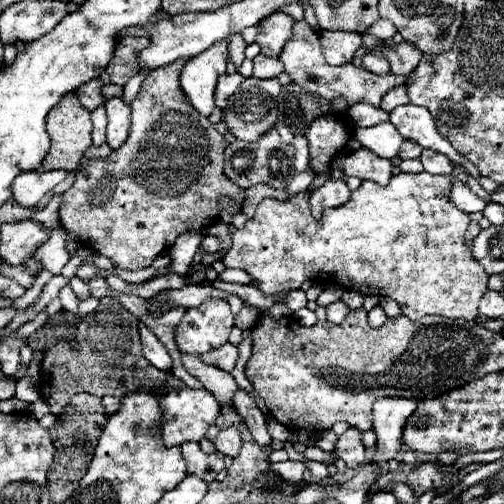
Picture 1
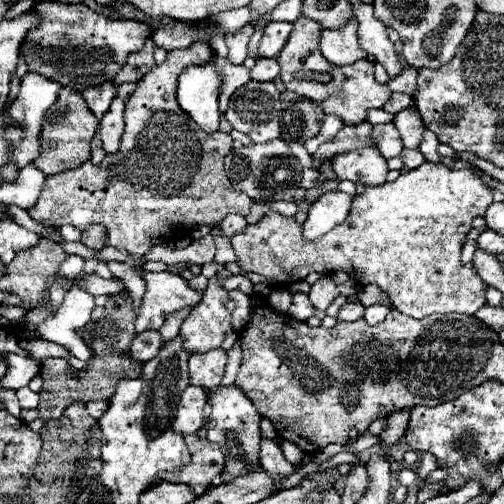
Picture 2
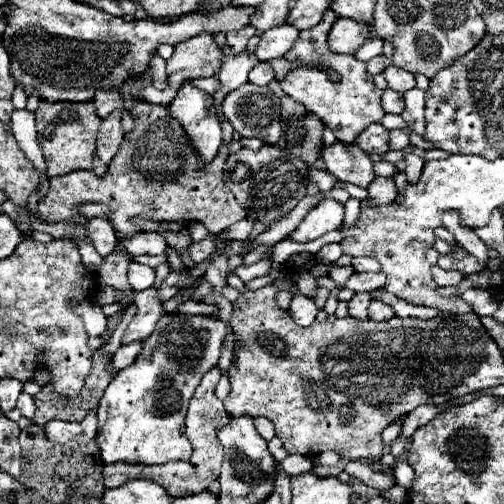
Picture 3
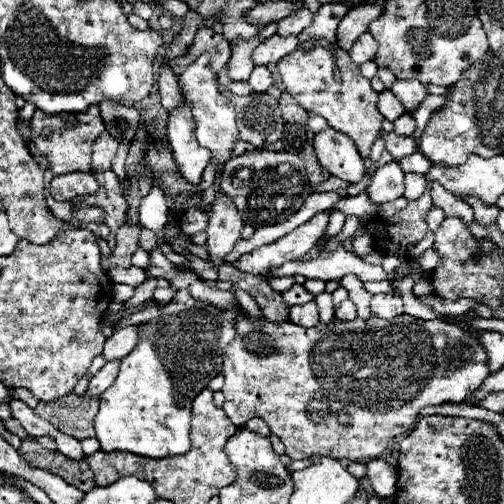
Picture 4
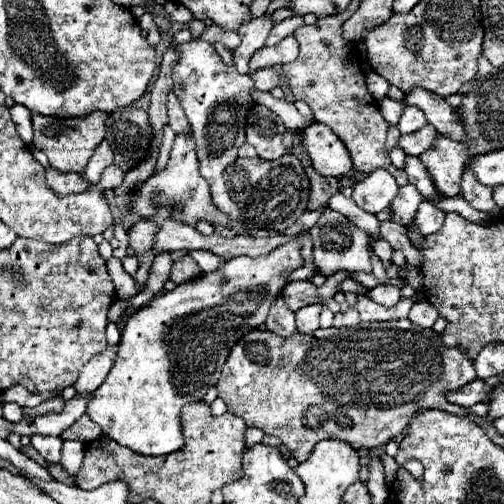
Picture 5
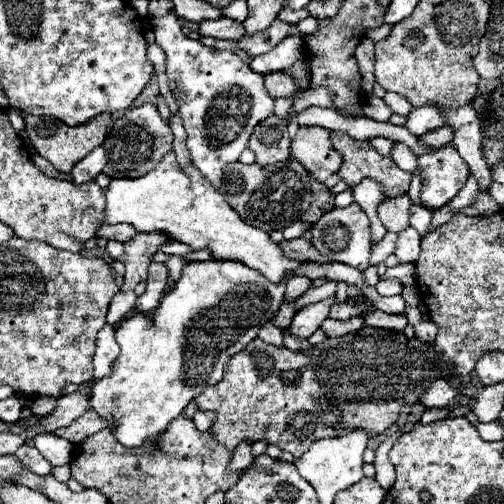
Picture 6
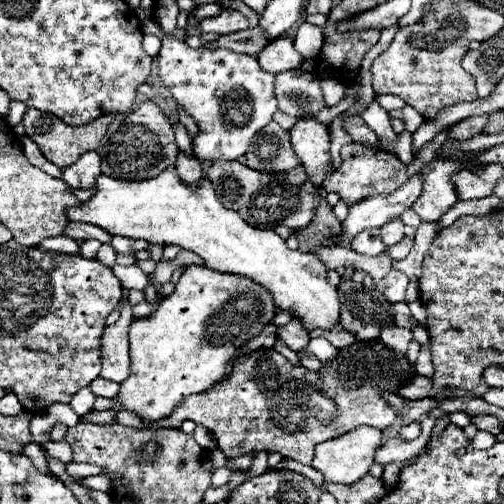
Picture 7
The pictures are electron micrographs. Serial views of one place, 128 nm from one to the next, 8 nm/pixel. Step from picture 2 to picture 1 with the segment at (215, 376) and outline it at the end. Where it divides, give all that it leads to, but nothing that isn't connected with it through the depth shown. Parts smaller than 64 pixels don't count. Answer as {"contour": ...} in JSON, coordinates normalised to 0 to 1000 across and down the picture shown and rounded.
{"contour":[[[448,679],[448,683],[440,683],[437,690],[429,690],[429,694],[421,694],[421,698],[409,698],[409,702],[401,702],[401,706],[405,706],[405,718],[429,722],[433,730],[444,730],[444,734],[460,738],[464,726],[468,726],[468,718],[472,718],[472,687]]]}

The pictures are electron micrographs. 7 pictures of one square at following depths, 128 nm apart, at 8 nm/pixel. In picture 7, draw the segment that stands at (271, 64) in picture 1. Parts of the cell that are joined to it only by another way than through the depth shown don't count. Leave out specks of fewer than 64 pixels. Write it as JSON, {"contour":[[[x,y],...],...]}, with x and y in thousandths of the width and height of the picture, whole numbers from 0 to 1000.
{"contour":[[[556,143],[548,147],[548,194],[552,214],[575,230],[623,226],[643,214],[643,194],[635,183],[635,155],[611,143]]]}

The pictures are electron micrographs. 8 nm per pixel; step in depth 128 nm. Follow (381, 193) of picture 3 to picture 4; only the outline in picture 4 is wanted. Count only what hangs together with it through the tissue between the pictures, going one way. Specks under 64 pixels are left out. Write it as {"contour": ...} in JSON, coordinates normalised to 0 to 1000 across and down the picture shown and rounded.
{"contour":[[[722,377],[722,381],[714,381],[710,389],[702,389],[702,393],[679,393],[659,417],[679,417],[687,429],[690,425],[702,425],[702,429],[714,429],[714,433],[726,433],[726,429],[750,429],[750,417],[754,417],[754,409],[746,405],[746,401],[738,401],[734,397],[734,389],[730,389],[730,381]]]}

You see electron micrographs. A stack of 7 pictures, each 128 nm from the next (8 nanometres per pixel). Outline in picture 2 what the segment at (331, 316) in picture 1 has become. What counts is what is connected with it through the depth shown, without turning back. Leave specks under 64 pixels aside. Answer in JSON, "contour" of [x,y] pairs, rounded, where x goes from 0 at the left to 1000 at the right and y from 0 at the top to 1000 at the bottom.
{"contour":[[[687,599],[671,619],[671,639],[698,639],[718,631],[718,623],[722,623],[722,607],[714,599]]]}

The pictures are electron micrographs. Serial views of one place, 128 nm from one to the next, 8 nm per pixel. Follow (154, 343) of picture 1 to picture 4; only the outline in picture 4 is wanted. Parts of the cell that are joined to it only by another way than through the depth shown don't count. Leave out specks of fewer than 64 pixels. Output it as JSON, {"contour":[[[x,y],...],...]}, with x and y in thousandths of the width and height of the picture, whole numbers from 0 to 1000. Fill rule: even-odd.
{"contour":[[[258,528],[258,532],[226,532],[218,540],[218,552],[222,560],[246,560],[246,563],[258,563],[258,567],[278,567],[294,556],[290,548],[290,536],[282,532],[270,532],[270,528]],[[226,714],[226,718],[210,718],[206,730],[187,742],[187,750],[179,754],[179,766],[175,766],[175,782],[187,782],[187,786],[198,786],[214,766],[222,764],[222,758],[230,754],[234,746],[234,730],[238,730],[238,718],[242,714]]]}

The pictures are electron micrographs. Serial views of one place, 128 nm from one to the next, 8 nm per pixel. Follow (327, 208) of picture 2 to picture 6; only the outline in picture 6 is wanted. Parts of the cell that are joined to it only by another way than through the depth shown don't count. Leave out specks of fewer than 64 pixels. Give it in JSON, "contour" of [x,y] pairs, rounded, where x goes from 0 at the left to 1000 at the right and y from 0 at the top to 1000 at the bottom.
{"contour":[[[472,516],[373,520],[377,556],[365,556],[365,532],[361,552],[321,591],[302,627],[266,623],[238,639],[238,651],[230,655],[230,675],[242,690],[238,706],[222,726],[222,742],[187,758],[179,810],[218,841],[214,849],[230,873],[254,889],[274,889],[294,869],[325,861],[333,841],[357,825],[405,770],[440,754],[452,710],[500,679],[512,667],[512,655],[548,627],[575,548],[603,546],[617,558],[647,552],[687,560],[690,567],[710,567],[746,611],[762,619],[802,619],[798,583],[778,591],[750,587],[746,571],[730,567],[718,540],[698,528],[673,520],[599,524],[544,563]]]}

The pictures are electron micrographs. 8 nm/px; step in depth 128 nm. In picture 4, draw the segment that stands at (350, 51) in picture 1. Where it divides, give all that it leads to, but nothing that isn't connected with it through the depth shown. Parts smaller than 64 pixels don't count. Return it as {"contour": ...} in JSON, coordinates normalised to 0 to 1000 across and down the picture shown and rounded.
{"contour":[[[738,4],[714,8],[714,12],[706,12],[702,20],[694,20],[694,24],[679,36],[679,44],[675,44],[675,52],[671,52],[671,63],[667,63],[667,75],[671,75],[675,95],[694,99],[698,87],[702,87],[722,63],[730,63],[734,44],[746,40],[746,36],[754,32],[754,24],[758,24],[758,12],[754,12],[754,8],[738,8]]]}

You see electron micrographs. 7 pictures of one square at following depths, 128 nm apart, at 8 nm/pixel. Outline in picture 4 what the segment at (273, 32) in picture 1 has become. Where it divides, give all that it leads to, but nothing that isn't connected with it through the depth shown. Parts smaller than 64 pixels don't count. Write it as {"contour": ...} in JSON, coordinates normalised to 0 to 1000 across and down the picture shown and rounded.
{"contour":[[[544,67],[544,71],[516,83],[508,103],[500,107],[500,119],[504,119],[504,127],[548,127],[560,111],[587,99],[587,91],[591,91],[587,71]]]}

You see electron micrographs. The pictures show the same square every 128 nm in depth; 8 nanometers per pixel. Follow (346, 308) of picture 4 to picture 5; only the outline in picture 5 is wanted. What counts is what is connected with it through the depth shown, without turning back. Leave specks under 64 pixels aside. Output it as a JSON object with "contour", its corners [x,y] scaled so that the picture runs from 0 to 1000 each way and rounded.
{"contour":[[[694,607],[687,619],[671,619],[667,627],[663,627],[663,647],[702,647],[702,643],[710,643],[714,639],[714,627],[710,627],[710,619],[702,615],[702,607]]]}

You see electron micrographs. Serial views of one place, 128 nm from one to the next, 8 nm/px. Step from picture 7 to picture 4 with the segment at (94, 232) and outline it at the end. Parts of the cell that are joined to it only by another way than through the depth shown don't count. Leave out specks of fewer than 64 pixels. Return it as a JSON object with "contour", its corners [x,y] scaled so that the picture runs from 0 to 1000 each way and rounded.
{"contour":[[[306,492],[298,512],[302,524],[290,536],[294,548],[325,548],[345,575],[373,575],[385,595],[413,599],[425,611],[472,611],[464,631],[468,671],[444,694],[440,742],[448,758],[440,778],[448,798],[440,813],[472,849],[480,849],[504,825],[520,829],[536,845],[540,861],[563,877],[567,901],[579,913],[599,913],[619,901],[694,917],[742,913],[770,889],[774,869],[810,857],[821,825],[837,810],[885,798],[917,798],[972,746],[968,706],[948,663],[929,647],[917,651],[909,639],[885,639],[877,631],[833,635],[810,623],[794,623],[778,635],[706,631],[698,639],[631,639],[619,651],[599,651],[571,635],[536,639],[524,627],[496,627],[488,615],[480,615],[464,579],[444,579],[429,567],[417,567],[381,536],[345,528],[317,492]]]}

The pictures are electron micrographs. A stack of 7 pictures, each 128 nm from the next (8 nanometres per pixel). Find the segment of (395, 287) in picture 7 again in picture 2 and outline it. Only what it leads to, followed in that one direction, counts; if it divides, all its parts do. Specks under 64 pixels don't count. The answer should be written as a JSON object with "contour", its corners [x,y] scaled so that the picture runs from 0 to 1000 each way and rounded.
{"contour":[[[746,603],[746,607],[730,607],[730,611],[726,611],[722,631],[726,631],[726,639],[730,639],[734,647],[746,647],[746,643],[754,643],[754,639],[766,631],[766,623],[770,623],[770,619],[774,619],[774,611],[770,611],[770,607]]]}

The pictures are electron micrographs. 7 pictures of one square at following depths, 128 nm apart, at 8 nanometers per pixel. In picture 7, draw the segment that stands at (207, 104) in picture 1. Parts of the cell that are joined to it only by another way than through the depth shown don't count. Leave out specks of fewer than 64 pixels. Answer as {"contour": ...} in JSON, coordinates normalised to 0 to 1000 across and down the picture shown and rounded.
{"contour":[[[202,345],[190,353],[190,385],[159,409],[135,413],[135,433],[198,448],[234,468],[282,472],[306,484],[349,484],[393,504],[413,532],[492,548],[540,579],[556,615],[579,615],[583,627],[599,631],[611,655],[655,651],[675,639],[671,579],[647,560],[643,524],[623,504],[575,496],[544,456],[500,452],[468,417],[444,413],[409,349],[381,373],[349,345],[317,345],[278,361],[230,357]]]}

